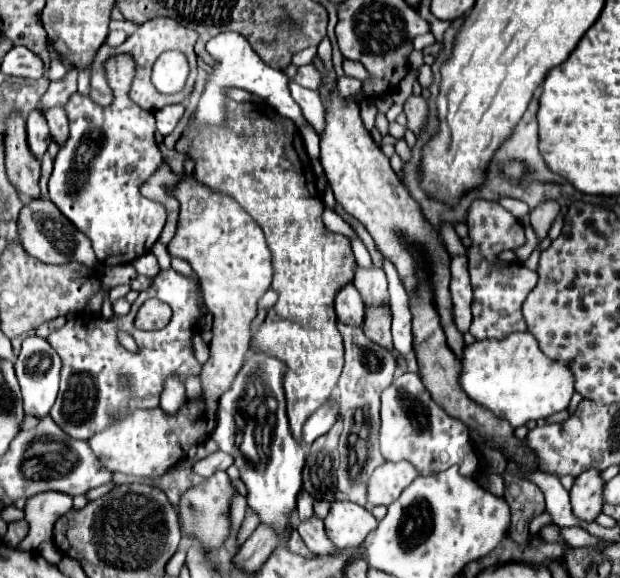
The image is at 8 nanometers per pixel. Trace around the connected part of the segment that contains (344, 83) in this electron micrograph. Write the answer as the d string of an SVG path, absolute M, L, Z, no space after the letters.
M340 76L336 80L336 88L338 88L338 94L340 96L352 96L352 94L358 94L360 88L362 88L362 82L356 80L356 78L348 78L348 76Z

